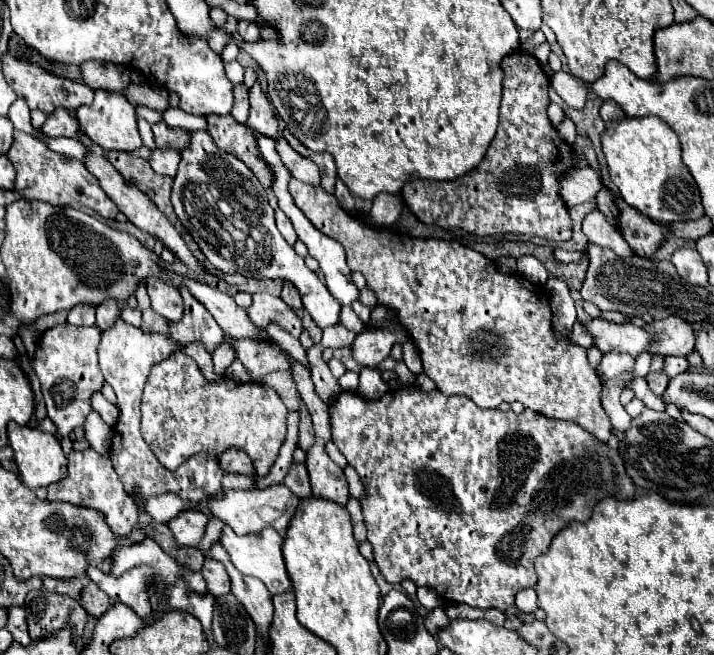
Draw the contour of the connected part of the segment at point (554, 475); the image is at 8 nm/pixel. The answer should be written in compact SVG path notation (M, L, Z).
M417 385L399 387L395 393L387 391L381 399L369 401L359 397L353 391L343 391L331 403L331 441L343 453L347 463L359 473L361 483L365 487L365 495L361 497L361 507L367 525L367 539L373 545L375 563L385 577L387 583L397 585L405 579L415 581L419 587L431 587L441 599L453 603L467 603L479 609L499 609L507 611L513 607L513 599L521 589L529 589L537 585L535 559L547 553L551 539L565 529L571 521L587 521L593 507L603 497L625 497L631 499L635 495L635 483L625 471L625 463L617 449L611 449L607 443L593 437L589 431L579 427L573 421L559 421L545 417L533 409L525 409L521 415L513 411L501 409L481 409L465 395L443 395L441 391L421 391Z

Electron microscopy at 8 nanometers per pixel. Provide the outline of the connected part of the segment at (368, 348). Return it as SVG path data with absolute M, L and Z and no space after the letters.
M363 327L361 333L357 333L353 341L353 359L363 365L377 369L377 365L389 357L391 347L397 343L397 333L389 329L373 329L373 327Z

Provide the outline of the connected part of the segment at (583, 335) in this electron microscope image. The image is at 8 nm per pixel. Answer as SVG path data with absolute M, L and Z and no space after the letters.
M575 321L573 331L571 331L571 339L577 341L577 343L581 343L581 347L587 347L587 349L593 347L593 335L583 327L581 321Z

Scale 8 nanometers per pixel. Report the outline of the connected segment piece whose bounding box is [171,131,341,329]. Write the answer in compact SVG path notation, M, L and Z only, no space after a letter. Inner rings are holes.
M191 131L189 133L189 145L181 151L181 163L179 163L179 171L175 175L171 201L173 201L179 221L183 223L183 227L187 227L187 231L191 233L191 237L195 239L195 243L199 245L199 249L203 251L203 255L207 257L207 261L213 267L217 267L219 271L229 273L229 275L233 275L233 273L245 275L247 279L277 279L277 277L281 277L285 281L291 281L299 289L305 309L309 311L309 315L321 329L335 325L339 321L339 309L341 309L339 301L333 299L329 289L305 265L303 257L299 257L295 253L295 249L281 237L281 233L275 225L275 211L269 207L267 189L261 187L257 177L251 173L251 169L241 159L219 149L207 131ZM221 201L229 203L229 213L221 211Z

